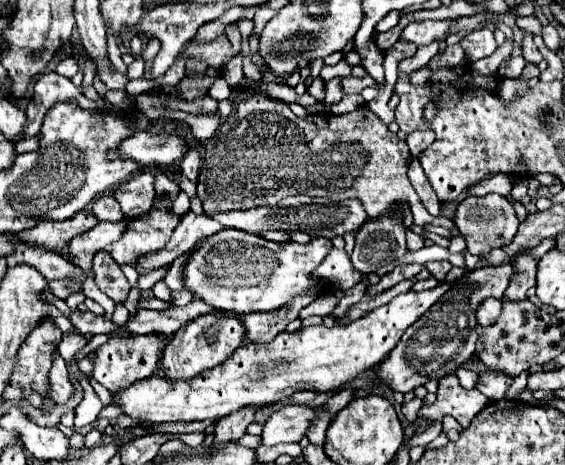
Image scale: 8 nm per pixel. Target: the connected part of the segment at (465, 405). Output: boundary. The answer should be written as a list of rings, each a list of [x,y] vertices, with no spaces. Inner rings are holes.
[[[446,374],[438,382],[438,400],[430,406],[424,406],[420,414],[442,418],[442,416],[454,416],[462,428],[468,428],[472,418],[488,404],[488,398],[480,392],[468,392],[460,386],[456,374]]]

